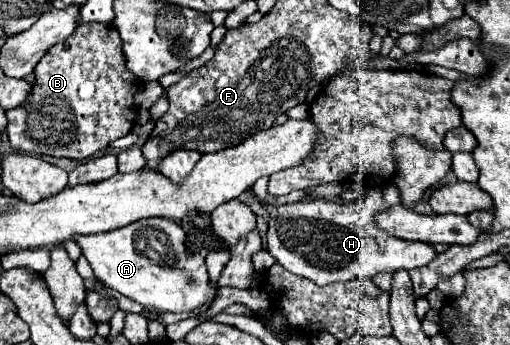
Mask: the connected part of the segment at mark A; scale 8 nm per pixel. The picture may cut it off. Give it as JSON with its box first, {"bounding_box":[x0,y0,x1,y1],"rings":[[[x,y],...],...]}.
{"bounding_box":[75,217,217,313],"rings":[[[153,217],[107,233],[77,235],[75,243],[81,247],[83,257],[89,261],[101,283],[145,305],[147,309],[183,313],[213,301],[217,295],[217,291],[209,285],[205,261],[199,255],[187,253],[185,233],[175,221]]]}

